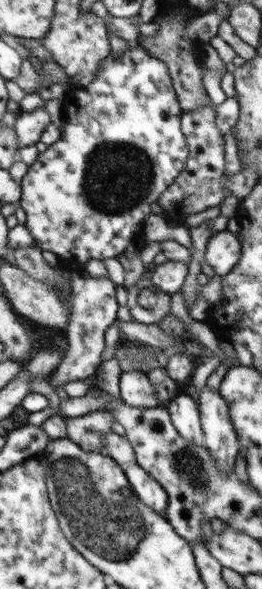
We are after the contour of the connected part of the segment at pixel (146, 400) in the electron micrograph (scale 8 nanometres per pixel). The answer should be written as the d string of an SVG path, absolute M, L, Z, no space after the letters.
M121 373L119 388L122 400L133 408L155 408L163 405L157 399L155 387L146 373Z

